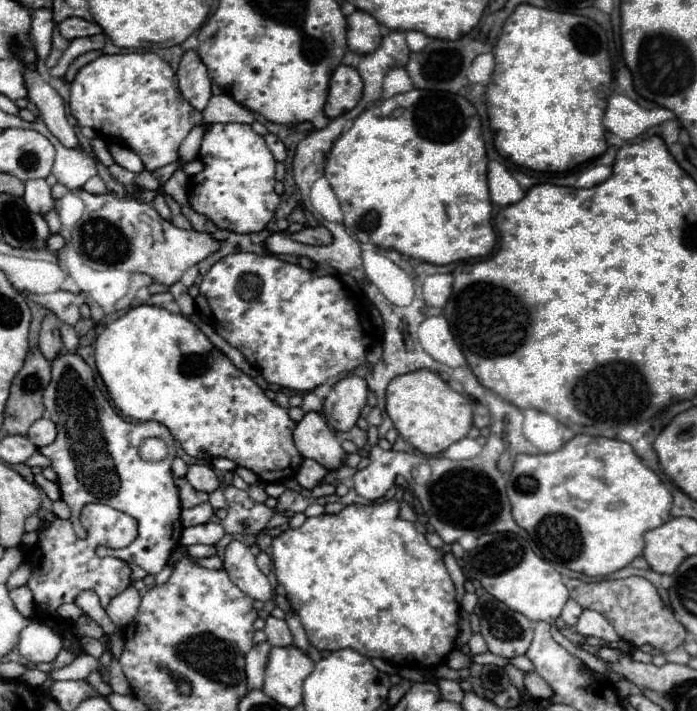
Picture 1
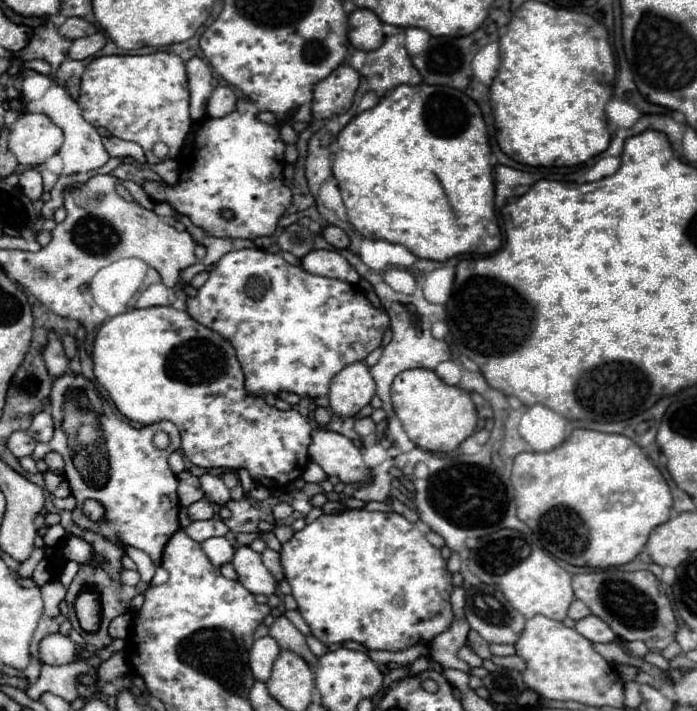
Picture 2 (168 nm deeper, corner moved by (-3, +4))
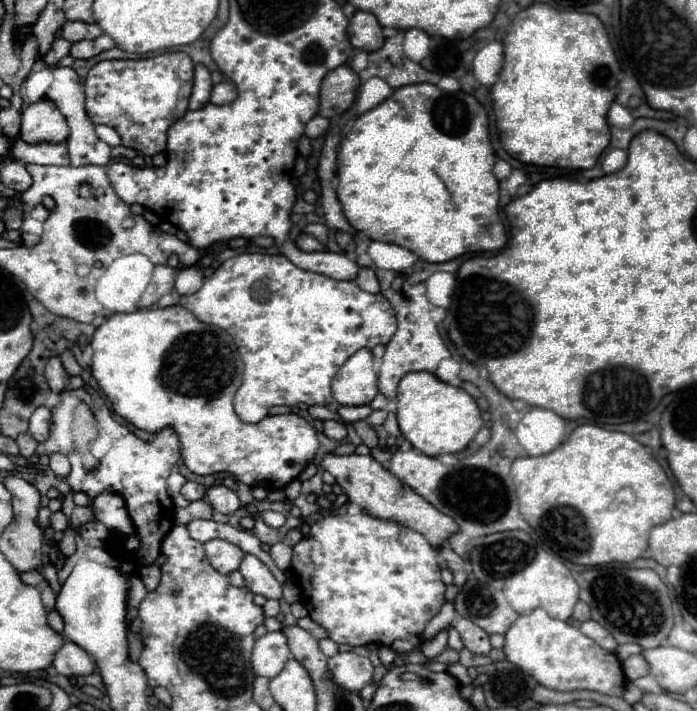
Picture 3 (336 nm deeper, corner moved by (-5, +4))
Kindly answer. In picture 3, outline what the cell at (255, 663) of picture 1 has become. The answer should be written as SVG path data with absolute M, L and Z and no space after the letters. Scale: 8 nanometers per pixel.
M267 632L255 642L251 662L257 676L275 678L289 658L291 652L287 646L287 636L283 632Z

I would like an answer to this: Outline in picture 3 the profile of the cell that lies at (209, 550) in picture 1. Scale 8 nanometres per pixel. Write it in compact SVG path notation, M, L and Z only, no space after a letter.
M225 540L205 542L205 554L207 554L209 564L221 574L231 574L233 570L237 570L245 556L245 552L239 546Z

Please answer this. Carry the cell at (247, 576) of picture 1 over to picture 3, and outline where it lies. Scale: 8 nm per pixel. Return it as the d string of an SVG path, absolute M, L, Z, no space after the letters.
M245 554L239 572L245 578L245 586L253 594L261 594L265 598L281 600L281 584L275 580L275 576L269 572L269 568L259 558Z

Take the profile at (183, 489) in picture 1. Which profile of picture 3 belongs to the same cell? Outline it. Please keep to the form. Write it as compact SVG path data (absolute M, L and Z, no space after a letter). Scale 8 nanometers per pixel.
M187 482L183 488L181 488L181 494L187 498L187 500L201 500L205 496L205 486L197 484L197 482Z

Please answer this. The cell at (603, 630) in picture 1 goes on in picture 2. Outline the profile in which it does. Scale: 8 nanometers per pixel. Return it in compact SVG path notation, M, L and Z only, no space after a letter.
M593 614L587 616L587 618L581 618L575 624L575 630L591 642L613 642L613 640L617 640L615 632L607 626L607 622L603 622L601 618L597 618Z

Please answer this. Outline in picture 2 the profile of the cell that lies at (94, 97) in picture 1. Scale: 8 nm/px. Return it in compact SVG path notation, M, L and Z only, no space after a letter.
M155 52L155 54L127 54L127 56L99 56L95 58L81 76L81 88L79 88L79 106L83 112L83 118L95 126L105 128L113 136L121 140L137 142L147 156L149 164L161 162L153 156L153 144L165 142L169 146L167 158L177 158L185 138L193 126L189 116L189 90L187 90L187 76L185 76L185 64L177 54L171 52Z

